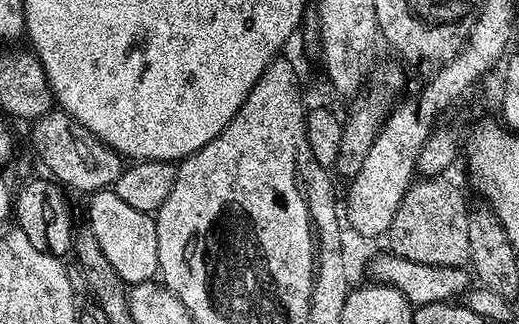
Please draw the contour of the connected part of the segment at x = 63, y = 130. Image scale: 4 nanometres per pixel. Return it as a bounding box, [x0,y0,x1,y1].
[31,112,125,192]

